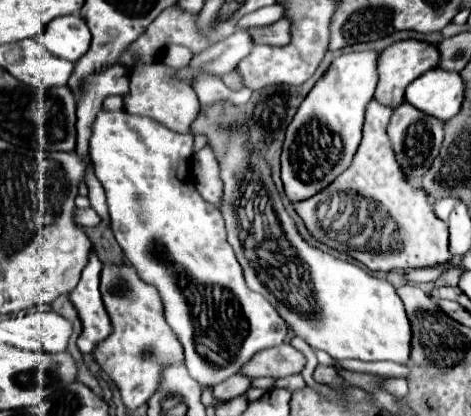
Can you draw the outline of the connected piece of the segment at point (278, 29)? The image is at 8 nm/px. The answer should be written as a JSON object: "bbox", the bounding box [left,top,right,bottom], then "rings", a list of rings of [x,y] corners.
{"bbox":[255,17,291,45],"rings":[[[287,17],[279,19],[277,23],[271,25],[271,31],[255,29],[255,35],[259,35],[259,43],[287,45],[291,41],[291,19],[287,19]]]}

